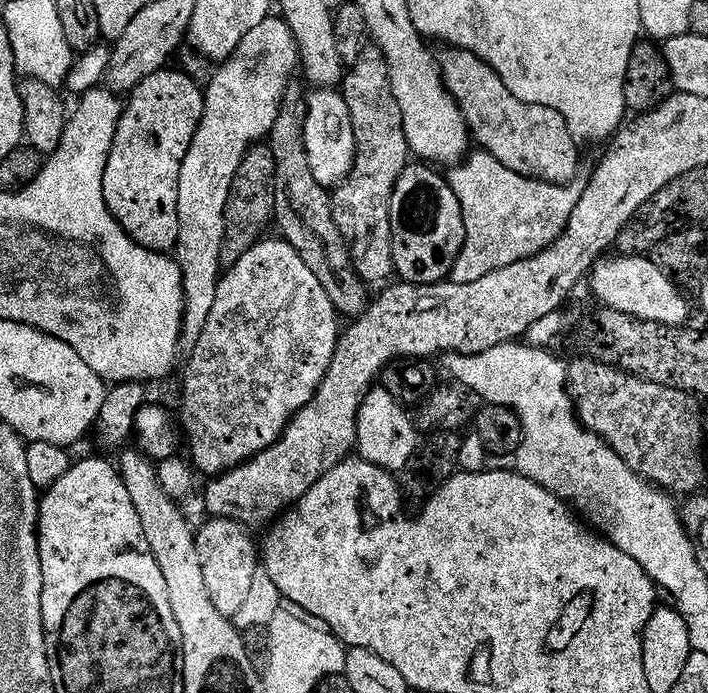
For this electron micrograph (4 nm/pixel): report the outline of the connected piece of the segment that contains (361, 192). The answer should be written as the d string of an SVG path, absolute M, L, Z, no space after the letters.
M369 46L366 50L362 50L362 58L358 58L358 62L347 69L342 81L342 95L346 106L350 106L350 118L356 139L356 161L348 179L331 193L332 213L342 230L344 239L348 242L352 254L352 265L356 267L356 273L369 286L380 283L383 285L391 281L394 276L390 206L394 186L402 170L410 163L410 149L406 142L406 130L402 126L402 110L398 110L398 98L394 96L394 90L390 84L390 70L380 48Z

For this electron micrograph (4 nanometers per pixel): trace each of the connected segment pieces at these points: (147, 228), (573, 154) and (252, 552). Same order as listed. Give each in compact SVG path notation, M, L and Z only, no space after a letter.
M161 70L150 74L150 78L146 78L137 88L132 89L130 96L132 101L127 101L126 107L120 113L120 121L116 123L116 133L114 134L114 142L110 150L110 158L106 162L106 170L102 178L102 190L106 198L106 206L110 210L110 214L122 226L122 230L132 239L134 244L141 244L143 248L148 248L151 252L168 254L173 251L178 242L178 178L182 174L182 162L186 158L186 154L190 150L190 142L194 138L194 134L200 125L200 119L204 113L204 92L202 88L195 84L193 77L187 71L172 72L173 70Z
M451 46L443 51L438 56L440 73L466 118L471 139L498 158L502 166L514 170L514 174L547 184L572 184L580 172L581 145L570 126L566 126L566 118L558 110L550 110L550 106L534 106L522 102L522 98L514 98L506 90L506 82L482 58Z
M205 519L205 524L196 532L198 559L202 561L202 575L206 581L206 594L210 594L210 602L218 606L218 614L233 618L238 610L245 605L246 598L251 594L254 574L258 569L258 544L251 540L249 529L233 520Z

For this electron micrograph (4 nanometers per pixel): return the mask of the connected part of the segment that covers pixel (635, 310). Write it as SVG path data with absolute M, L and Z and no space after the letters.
M613 255L613 260L604 258L590 273L592 292L603 307L613 308L622 314L630 314L639 320L649 320L678 328L689 323L688 304L679 287L673 284L648 256Z

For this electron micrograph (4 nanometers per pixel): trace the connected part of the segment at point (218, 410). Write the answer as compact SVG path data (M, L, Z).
M283 238L275 239L261 240L253 248L246 250L246 254L238 258L234 267L227 269L221 275L220 284L216 288L214 306L210 309L210 318L206 318L206 330L202 330L195 348L191 349L189 356L192 357L189 358L188 369L184 372L184 405L181 406L180 412L178 411L178 420L182 425L183 435L186 437L186 448L188 444L189 450L192 451L190 459L197 473L204 475L205 472L205 477L208 478L215 478L223 472L231 472L232 469L239 468L240 465L253 460L255 456L262 454L262 450L274 446L274 442L280 440L280 435L288 429L292 419L312 401L318 386L322 386L336 353L336 343L340 341L342 335L341 317L336 311L334 302L330 302L330 294L322 290L322 282L314 278L310 266L302 262L300 255Z

